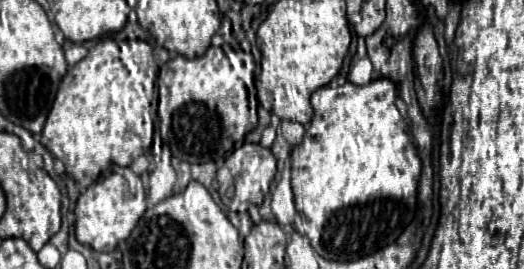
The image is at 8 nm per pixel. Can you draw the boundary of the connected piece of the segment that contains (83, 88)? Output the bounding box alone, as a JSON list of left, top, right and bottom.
[41,38,169,186]

